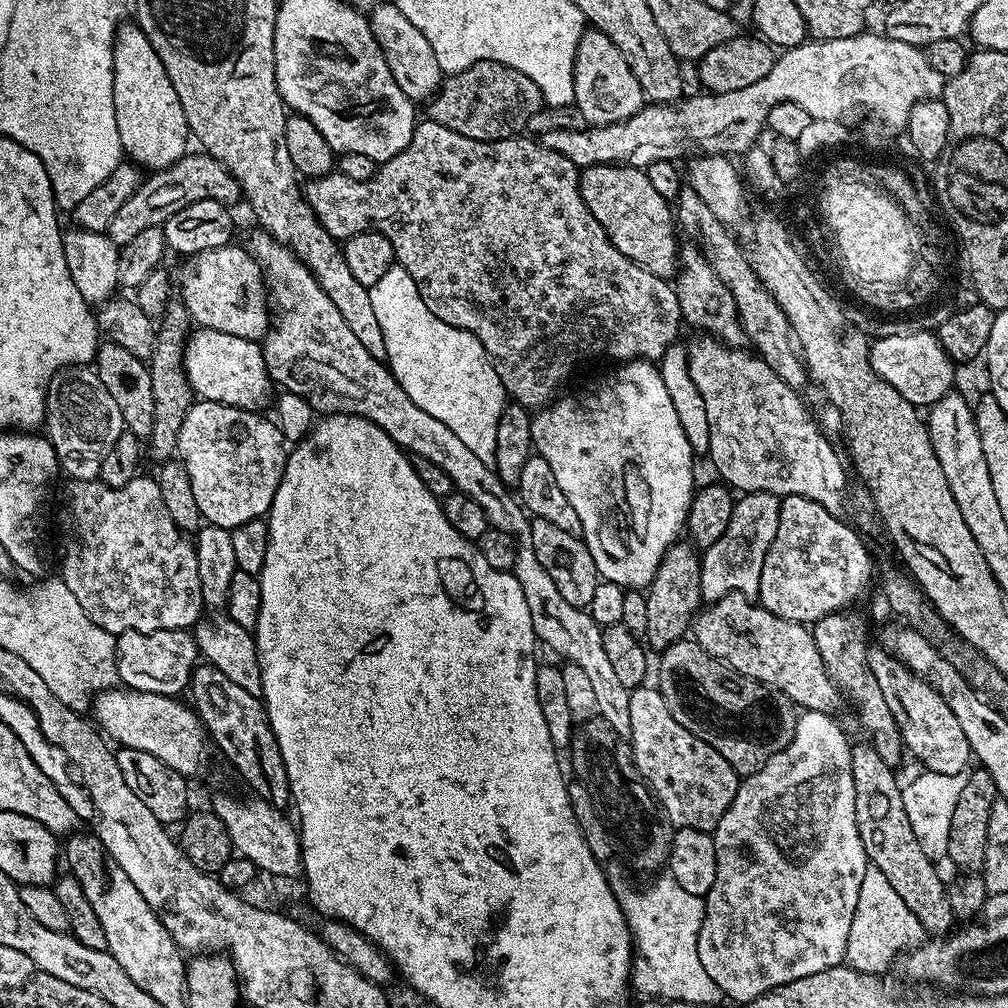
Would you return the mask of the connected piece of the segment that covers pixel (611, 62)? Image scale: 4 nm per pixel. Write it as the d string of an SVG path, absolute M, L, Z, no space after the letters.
M595 30L585 31L576 51L574 62L574 105L582 112L588 126L605 128L623 120L629 120L644 107L646 97L634 70L622 58L622 50L610 42L606 34Z

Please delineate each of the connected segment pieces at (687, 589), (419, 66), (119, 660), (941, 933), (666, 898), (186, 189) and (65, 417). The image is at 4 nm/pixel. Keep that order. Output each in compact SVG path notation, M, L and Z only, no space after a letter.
M679 540L668 548L645 596L647 621L644 640L653 653L659 654L689 633L704 600L701 594L701 557L691 543Z
M385 2L370 14L372 33L386 58L386 66L390 66L390 74L394 74L394 82L413 102L427 102L435 96L442 83L442 73L438 66L438 58L434 58L434 50L430 50L430 42L395 2Z
M183 628L174 630L154 630L153 632L139 632L130 630L116 636L116 675L119 683L126 688L133 688L136 692L149 692L163 696L179 697L180 691L187 689L192 682L192 672L198 663L198 649L196 637L191 631Z
M858 742L852 744L852 773L854 774L854 818L858 822L858 838L862 838L862 846L866 850L871 867L882 870L882 874L886 874L886 882L890 882L890 886L894 886L894 894L898 894L898 898L902 898L902 902L906 902L906 910L910 910L910 914L914 914L918 918L918 922L924 928L925 933L932 938L943 938L953 931L954 917L952 915L952 907L948 901L948 890L945 881L940 881L940 876L936 873L937 865L930 858L926 858L926 854L922 850L922 846L918 846L918 838L914 838L914 828L910 826L910 818L906 818L906 806L902 802L902 784L896 781L893 765L882 762L882 758L878 758L878 750L874 750L871 743Z
M671 873L657 875L650 886L636 892L633 896L623 897L622 907L628 920L628 929L632 931L634 952L632 974L630 977L633 989L642 993L643 997L658 1000L677 1000L686 1006L692 1004L716 1004L725 999L724 991L706 974L702 966L702 958L698 955L698 934L702 930L702 918L705 916L704 899L701 896L687 893Z
M186 154L168 168L153 171L149 175L152 177L149 180L147 177L138 186L138 190L130 194L130 199L119 208L118 214L114 214L114 222L110 222L106 233L117 246L129 244L132 239L138 238L138 234L142 234L142 230L163 226L170 214L178 214L178 210L194 202L213 200L229 206L241 203L240 183L234 178L234 174L230 174L230 170L226 170L226 166L222 166L222 162L207 154L192 155Z
M80 370L77 372L80 372L77 376L65 375L64 381L62 381L63 379L54 379L48 384L48 393L44 403L43 427L46 429L48 441L56 452L56 459L63 475L65 472L65 477L73 480L94 480L99 477L104 456L114 446L114 442L118 442L118 438L125 432L126 427L117 403L110 398L109 391L99 381L95 371Z

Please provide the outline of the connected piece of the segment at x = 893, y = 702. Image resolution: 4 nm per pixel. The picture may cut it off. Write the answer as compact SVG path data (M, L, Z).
M869 647L868 661L870 670L874 670L874 679L882 690L882 698L886 698L886 706L890 706L890 714L894 714L898 722L905 749L911 755L913 752L924 763L923 767L927 771L938 774L958 774L965 771L973 754L962 726L958 726L958 718L954 718L954 710L950 710L950 706L946 706L946 702L934 689L918 679L884 647Z

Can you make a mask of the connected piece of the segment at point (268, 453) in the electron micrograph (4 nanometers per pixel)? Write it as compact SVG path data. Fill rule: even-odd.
M197 399L186 414L186 422L182 422L178 458L190 474L194 499L207 523L231 530L242 526L242 522L267 517L272 509L289 449L279 423L260 415L264 414Z

